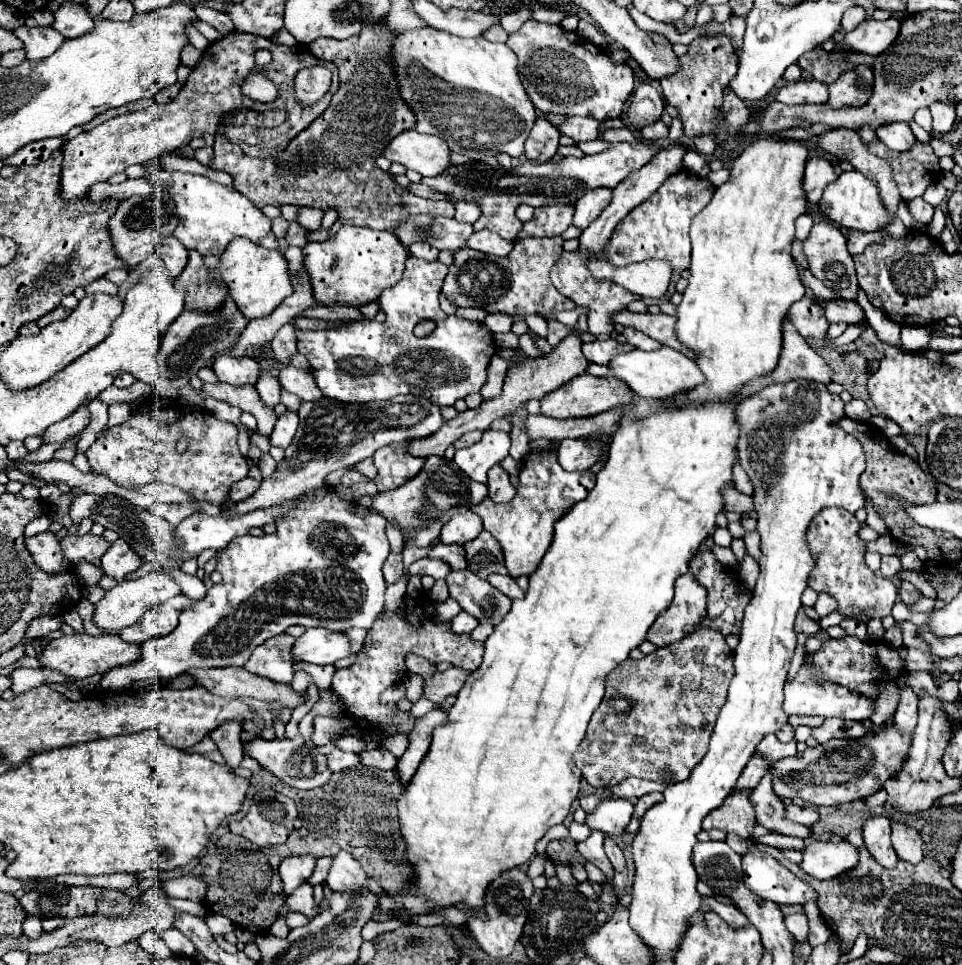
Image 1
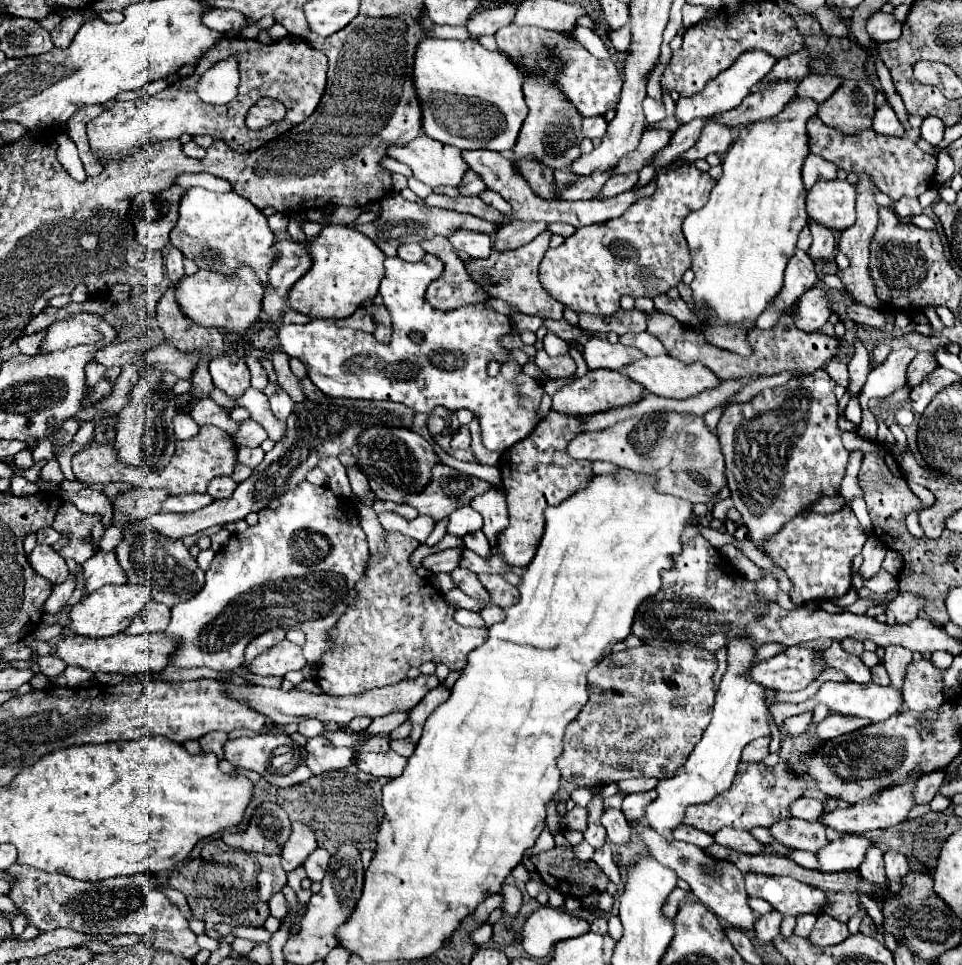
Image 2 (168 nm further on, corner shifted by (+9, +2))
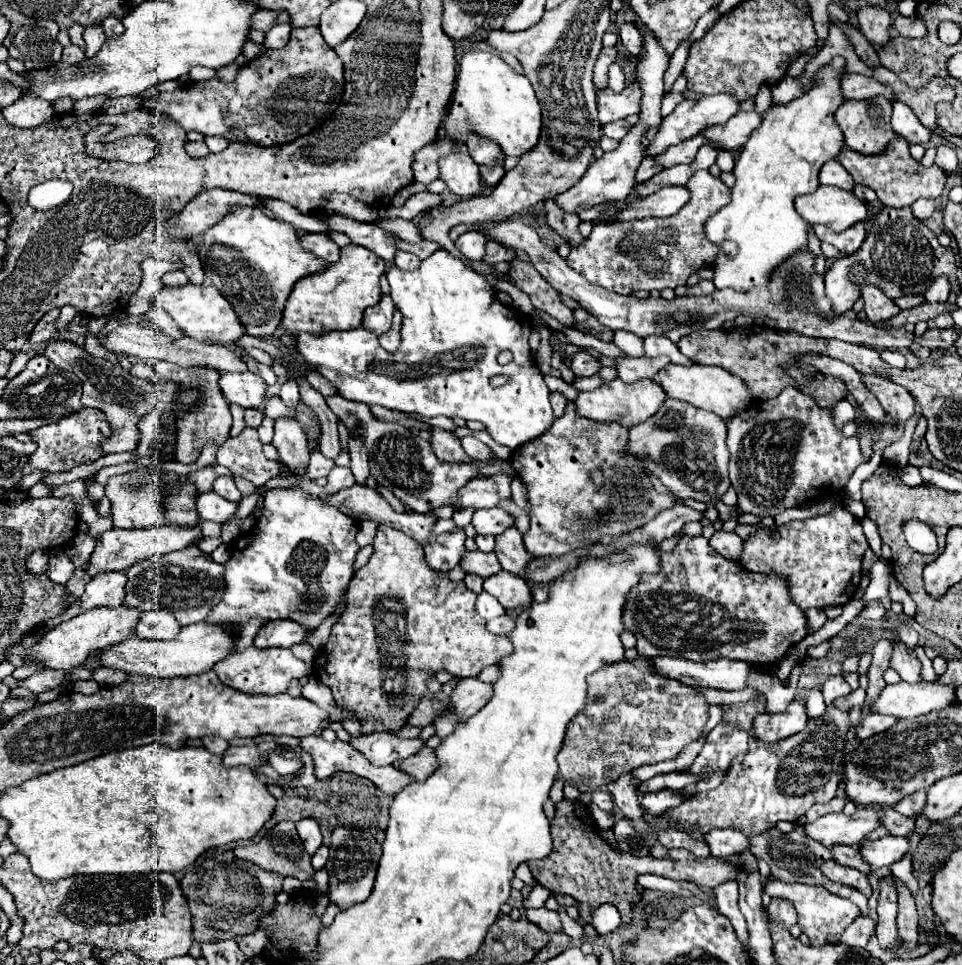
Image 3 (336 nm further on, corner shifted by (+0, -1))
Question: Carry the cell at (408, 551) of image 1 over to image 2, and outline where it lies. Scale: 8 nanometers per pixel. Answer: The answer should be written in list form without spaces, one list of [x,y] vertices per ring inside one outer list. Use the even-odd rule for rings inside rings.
[[[442,519],[442,521],[438,521],[436,523],[436,527],[434,527],[434,531],[432,531],[432,535],[426,539],[426,543],[432,547],[432,545],[436,545],[444,535],[446,535],[446,521],[448,519]]]

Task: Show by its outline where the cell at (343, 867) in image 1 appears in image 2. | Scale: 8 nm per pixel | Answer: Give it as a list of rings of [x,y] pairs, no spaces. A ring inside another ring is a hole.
[[[316,849],[308,855],[308,859],[304,861],[304,869],[310,877],[310,881],[322,881],[324,879],[324,873],[328,869],[328,863],[330,863],[330,853],[326,849]]]

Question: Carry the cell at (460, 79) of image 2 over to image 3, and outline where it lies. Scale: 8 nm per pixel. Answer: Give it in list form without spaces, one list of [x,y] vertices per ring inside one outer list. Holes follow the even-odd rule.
[[[481,48],[467,50],[459,60],[453,104],[443,122],[445,136],[465,144],[469,134],[495,140],[507,156],[521,156],[535,146],[541,128],[541,106],[525,74],[517,74],[497,54]]]

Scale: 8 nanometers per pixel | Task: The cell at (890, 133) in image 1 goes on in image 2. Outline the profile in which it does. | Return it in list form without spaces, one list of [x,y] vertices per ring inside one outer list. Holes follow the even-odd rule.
[[[884,103],[876,109],[876,115],[874,115],[874,131],[880,133],[880,135],[894,135],[894,137],[904,137],[904,127],[902,123],[898,121],[894,109]]]

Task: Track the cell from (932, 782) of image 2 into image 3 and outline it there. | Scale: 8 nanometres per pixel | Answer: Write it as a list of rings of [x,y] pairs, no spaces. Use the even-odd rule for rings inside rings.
[[[919,790],[919,792],[913,792],[911,796],[907,796],[905,800],[901,800],[899,804],[895,804],[895,810],[899,814],[903,814],[903,816],[915,818],[915,816],[919,816],[925,810],[925,804],[927,804],[925,800],[927,800],[925,790]]]

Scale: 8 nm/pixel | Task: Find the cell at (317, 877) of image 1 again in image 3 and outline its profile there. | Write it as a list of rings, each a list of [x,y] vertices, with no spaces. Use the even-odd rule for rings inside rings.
[[[283,820],[279,822],[275,828],[271,828],[257,844],[243,844],[243,846],[237,846],[235,850],[235,856],[237,858],[243,858],[243,860],[251,860],[255,862],[257,866],[261,866],[263,870],[269,870],[269,872],[277,872],[281,876],[293,876],[301,882],[305,880],[311,880],[315,870],[311,866],[311,858],[307,856],[307,852],[303,852],[303,844],[297,836],[297,828],[295,828],[295,822],[289,822],[289,820]]]

